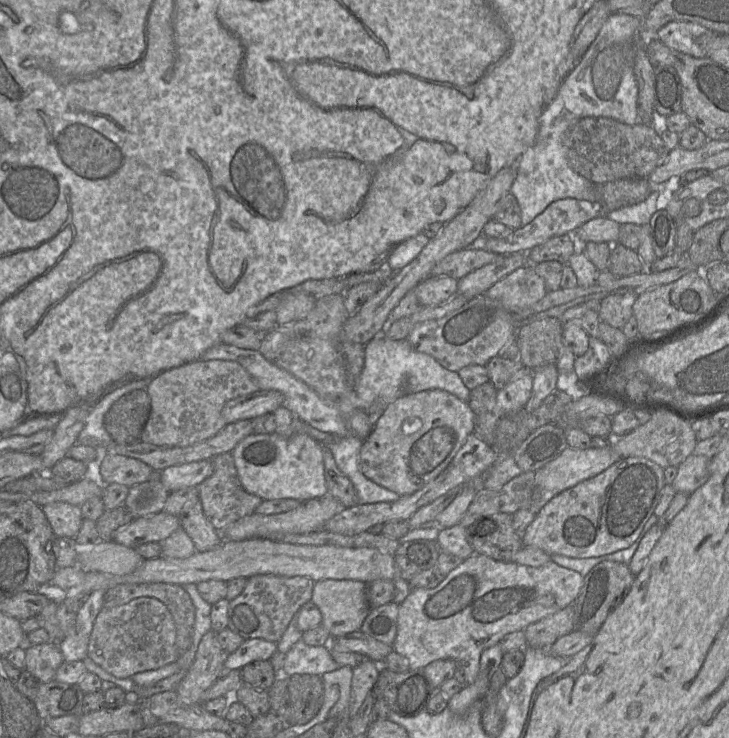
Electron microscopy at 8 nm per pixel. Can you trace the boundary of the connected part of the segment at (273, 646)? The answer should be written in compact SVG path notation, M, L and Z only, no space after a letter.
M259 638L245 639L232 653L226 655L225 670L241 669L255 661L269 660L277 651L277 643Z

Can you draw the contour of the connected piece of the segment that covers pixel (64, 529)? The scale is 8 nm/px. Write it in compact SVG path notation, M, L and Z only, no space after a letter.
M53 502L41 508L55 537L76 537L83 521L79 506L67 502Z

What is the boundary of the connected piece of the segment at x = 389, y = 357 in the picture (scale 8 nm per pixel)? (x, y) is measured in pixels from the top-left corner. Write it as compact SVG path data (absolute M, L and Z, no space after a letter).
M380 334L365 345L364 367L356 387L357 397L355 399L355 393L351 395L351 404L354 408L365 410L369 414L380 409L385 411L390 403L401 397L433 389L444 390L469 403L470 391L457 372L445 369L432 356L416 351L407 340L394 341Z

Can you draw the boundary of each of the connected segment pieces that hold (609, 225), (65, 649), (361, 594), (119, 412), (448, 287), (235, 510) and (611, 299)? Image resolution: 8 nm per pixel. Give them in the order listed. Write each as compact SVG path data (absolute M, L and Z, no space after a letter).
M607 216L584 223L573 232L573 237L578 242L578 251L584 252L584 245L588 242L618 243L620 225Z
M106 590L92 592L82 603L69 634L58 643L64 662L83 661L87 657L93 624L103 608Z
M326 579L314 583L311 601L319 608L331 639L359 631L370 611L367 584Z
M146 389L133 390L117 399L104 415L104 429L121 445L140 441L149 418L151 399Z
M427 277L415 288L421 306L438 306L458 294L458 280L451 277Z
M230 452L214 456L211 460L214 471L197 488L204 515L213 527L218 532L221 532L238 519L253 514L263 499L243 488L238 477L233 455Z
M633 293L610 294L600 302L598 315L602 322L622 329L633 316L633 305L638 295Z

